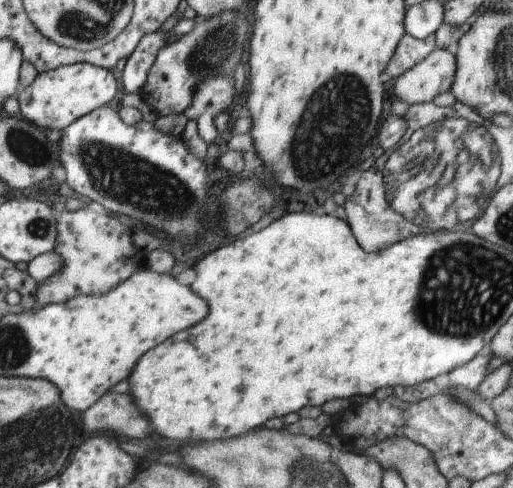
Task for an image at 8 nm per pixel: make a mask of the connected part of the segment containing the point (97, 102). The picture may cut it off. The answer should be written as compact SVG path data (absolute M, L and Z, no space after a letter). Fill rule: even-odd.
M79 62L38 73L34 81L19 94L17 101L20 107L19 114L26 116L33 124L49 130L53 128L63 130L85 114L89 115L99 106L111 102L115 94L117 94L117 80L109 70L89 62Z

